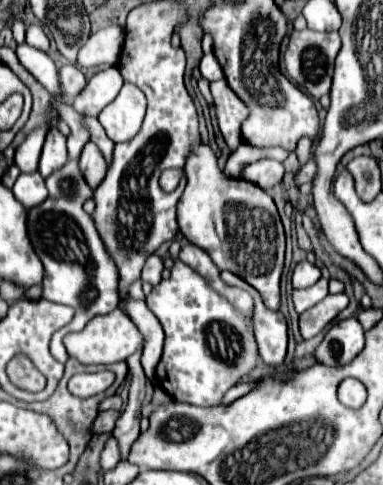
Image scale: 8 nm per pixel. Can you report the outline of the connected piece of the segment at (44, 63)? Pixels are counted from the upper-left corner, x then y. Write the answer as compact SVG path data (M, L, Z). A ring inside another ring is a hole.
M24 42L16 48L16 56L26 66L26 70L52 94L54 102L58 98L62 98L56 66L54 66L54 62L50 60L50 56L46 52L42 52L42 50L38 50L38 48Z

